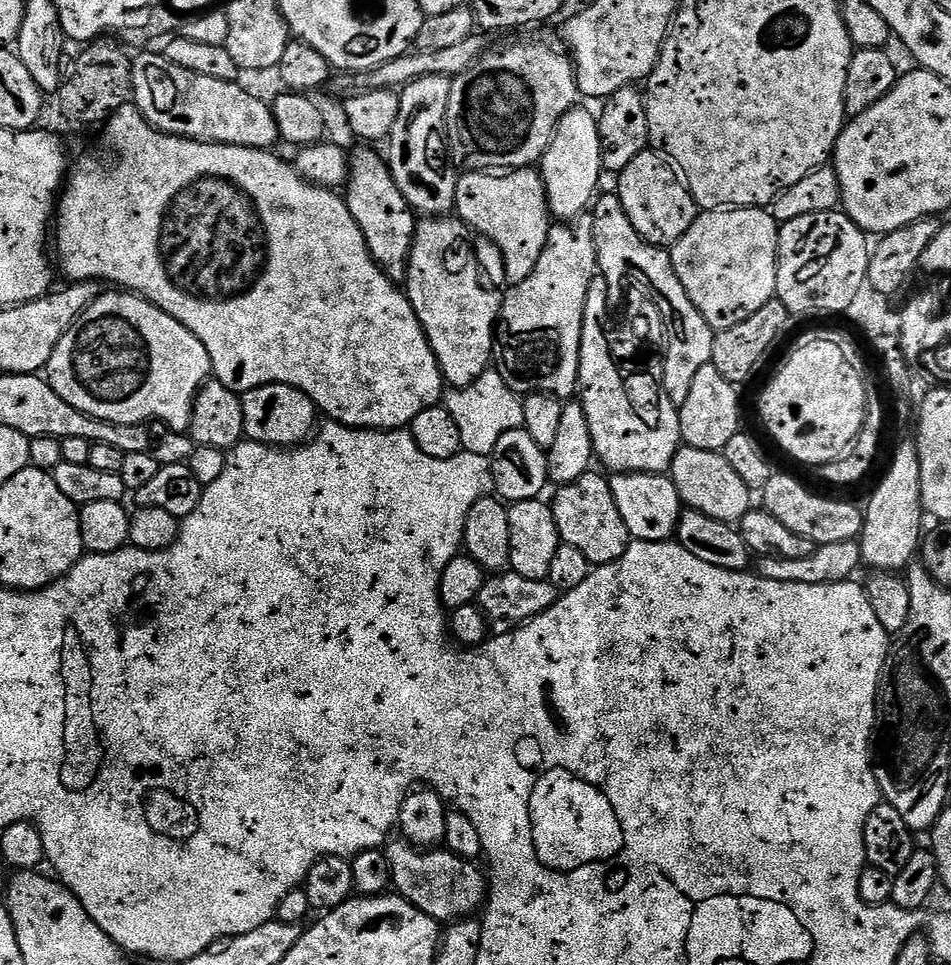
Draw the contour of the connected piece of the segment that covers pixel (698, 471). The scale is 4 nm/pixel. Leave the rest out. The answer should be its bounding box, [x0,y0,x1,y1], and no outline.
[670,447,753,525]

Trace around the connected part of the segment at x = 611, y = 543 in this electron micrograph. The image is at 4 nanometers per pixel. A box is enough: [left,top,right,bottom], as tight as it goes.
[551,470,630,565]

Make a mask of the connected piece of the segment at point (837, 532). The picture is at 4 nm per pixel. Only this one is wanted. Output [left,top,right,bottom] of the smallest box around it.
[762,471,864,545]

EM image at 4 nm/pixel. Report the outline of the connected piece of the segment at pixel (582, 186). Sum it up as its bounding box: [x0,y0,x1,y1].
[538,106,604,222]

